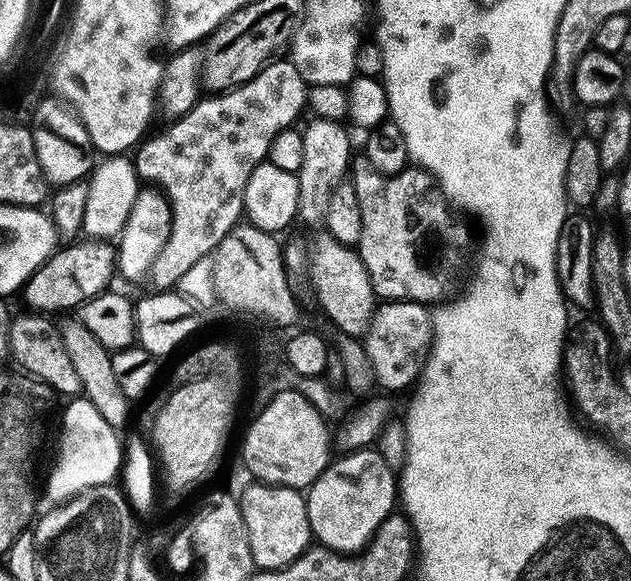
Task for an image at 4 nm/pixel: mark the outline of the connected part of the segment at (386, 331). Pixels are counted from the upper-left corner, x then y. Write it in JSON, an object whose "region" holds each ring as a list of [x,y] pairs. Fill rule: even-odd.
{"region":[[[388,301],[375,312],[374,321],[365,337],[365,347],[375,372],[376,383],[391,392],[410,389],[423,375],[434,344],[434,317],[419,303]]]}

